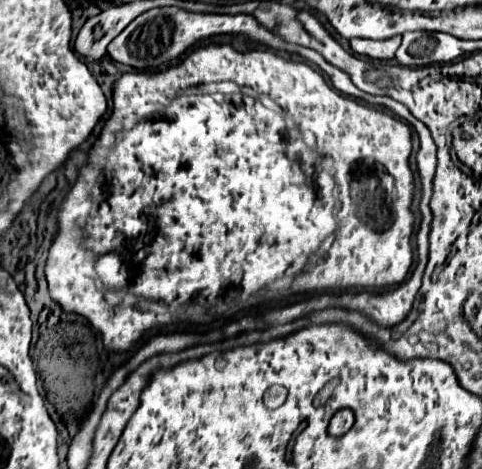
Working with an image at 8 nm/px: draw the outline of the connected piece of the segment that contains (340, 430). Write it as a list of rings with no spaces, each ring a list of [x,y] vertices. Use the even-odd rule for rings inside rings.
[[[343,408],[337,414],[333,414],[333,418],[329,422],[329,434],[331,436],[343,436],[351,426],[353,426],[353,412]]]

